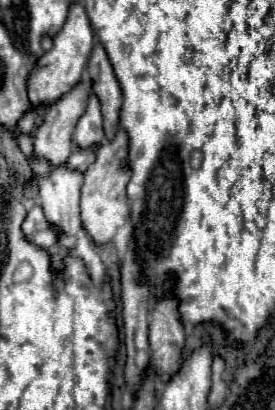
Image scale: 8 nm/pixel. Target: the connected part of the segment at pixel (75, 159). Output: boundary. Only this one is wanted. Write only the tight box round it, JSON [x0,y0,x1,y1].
[68,147,98,173]

